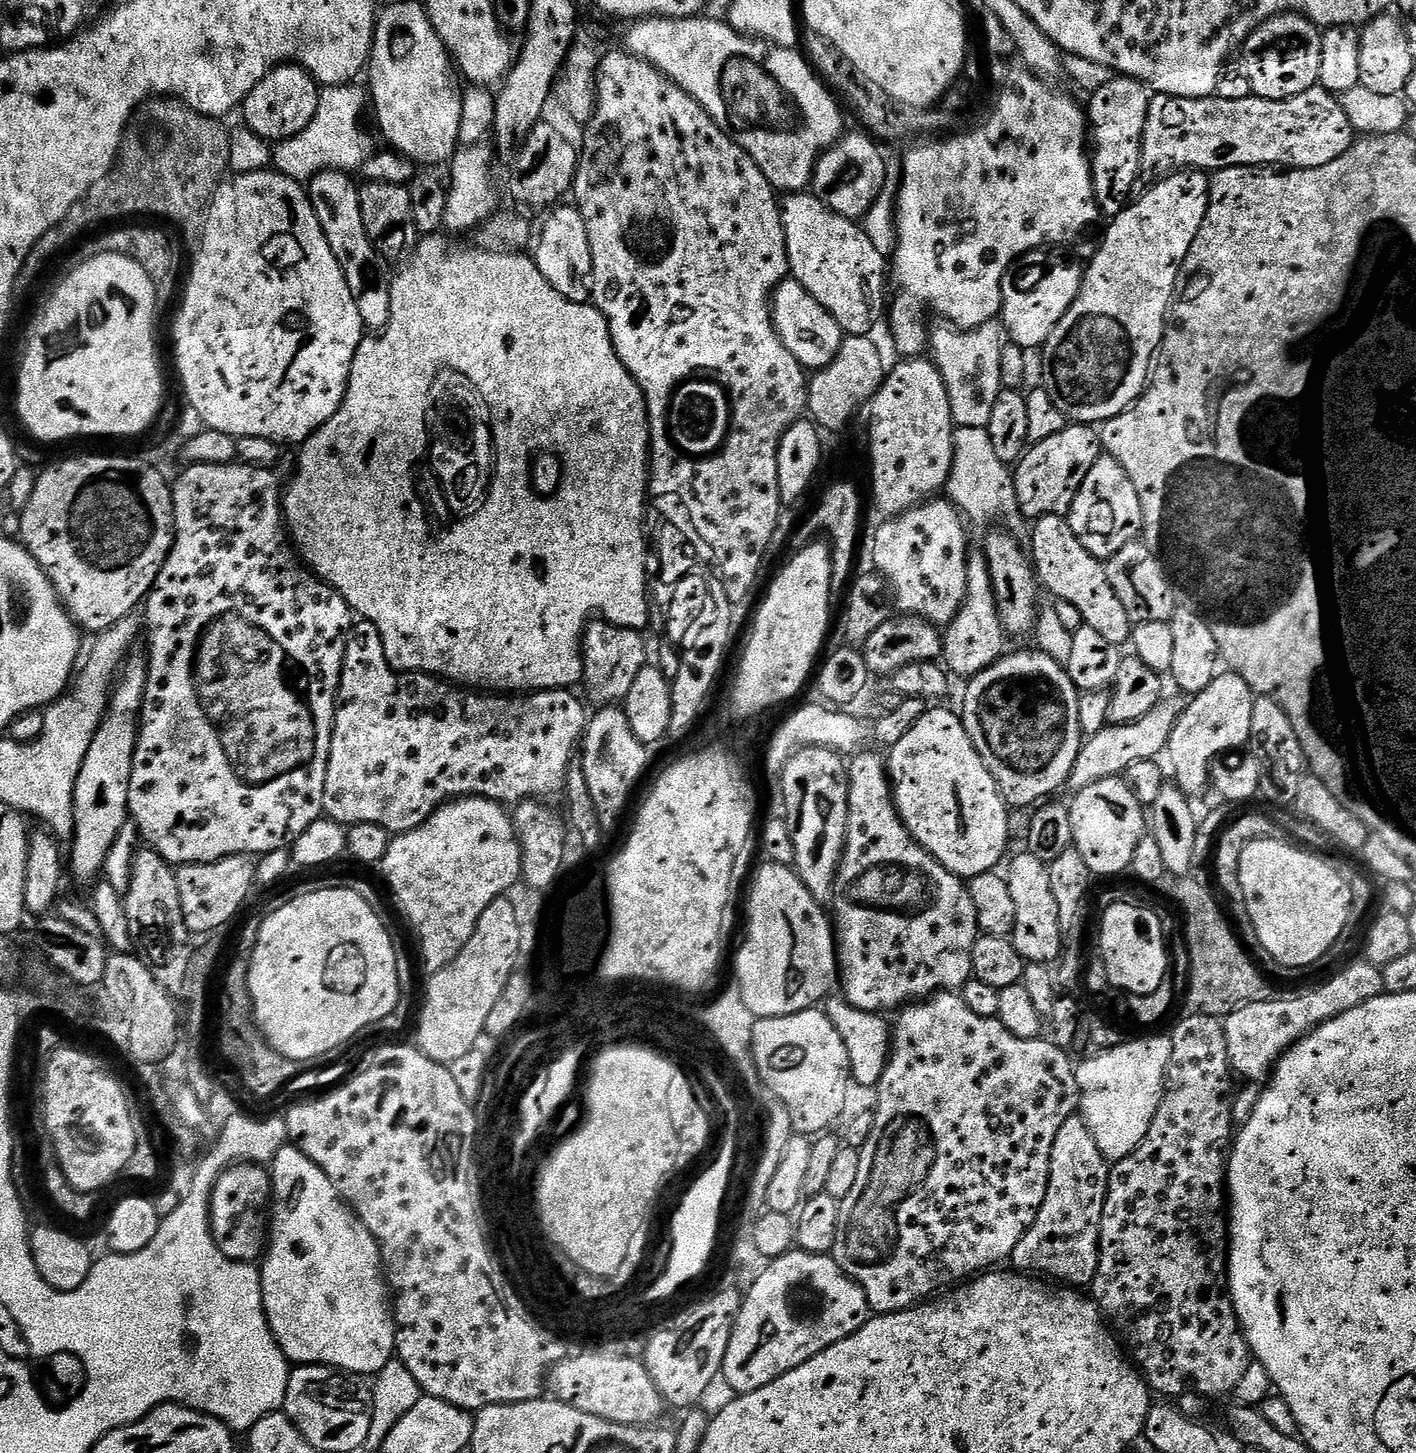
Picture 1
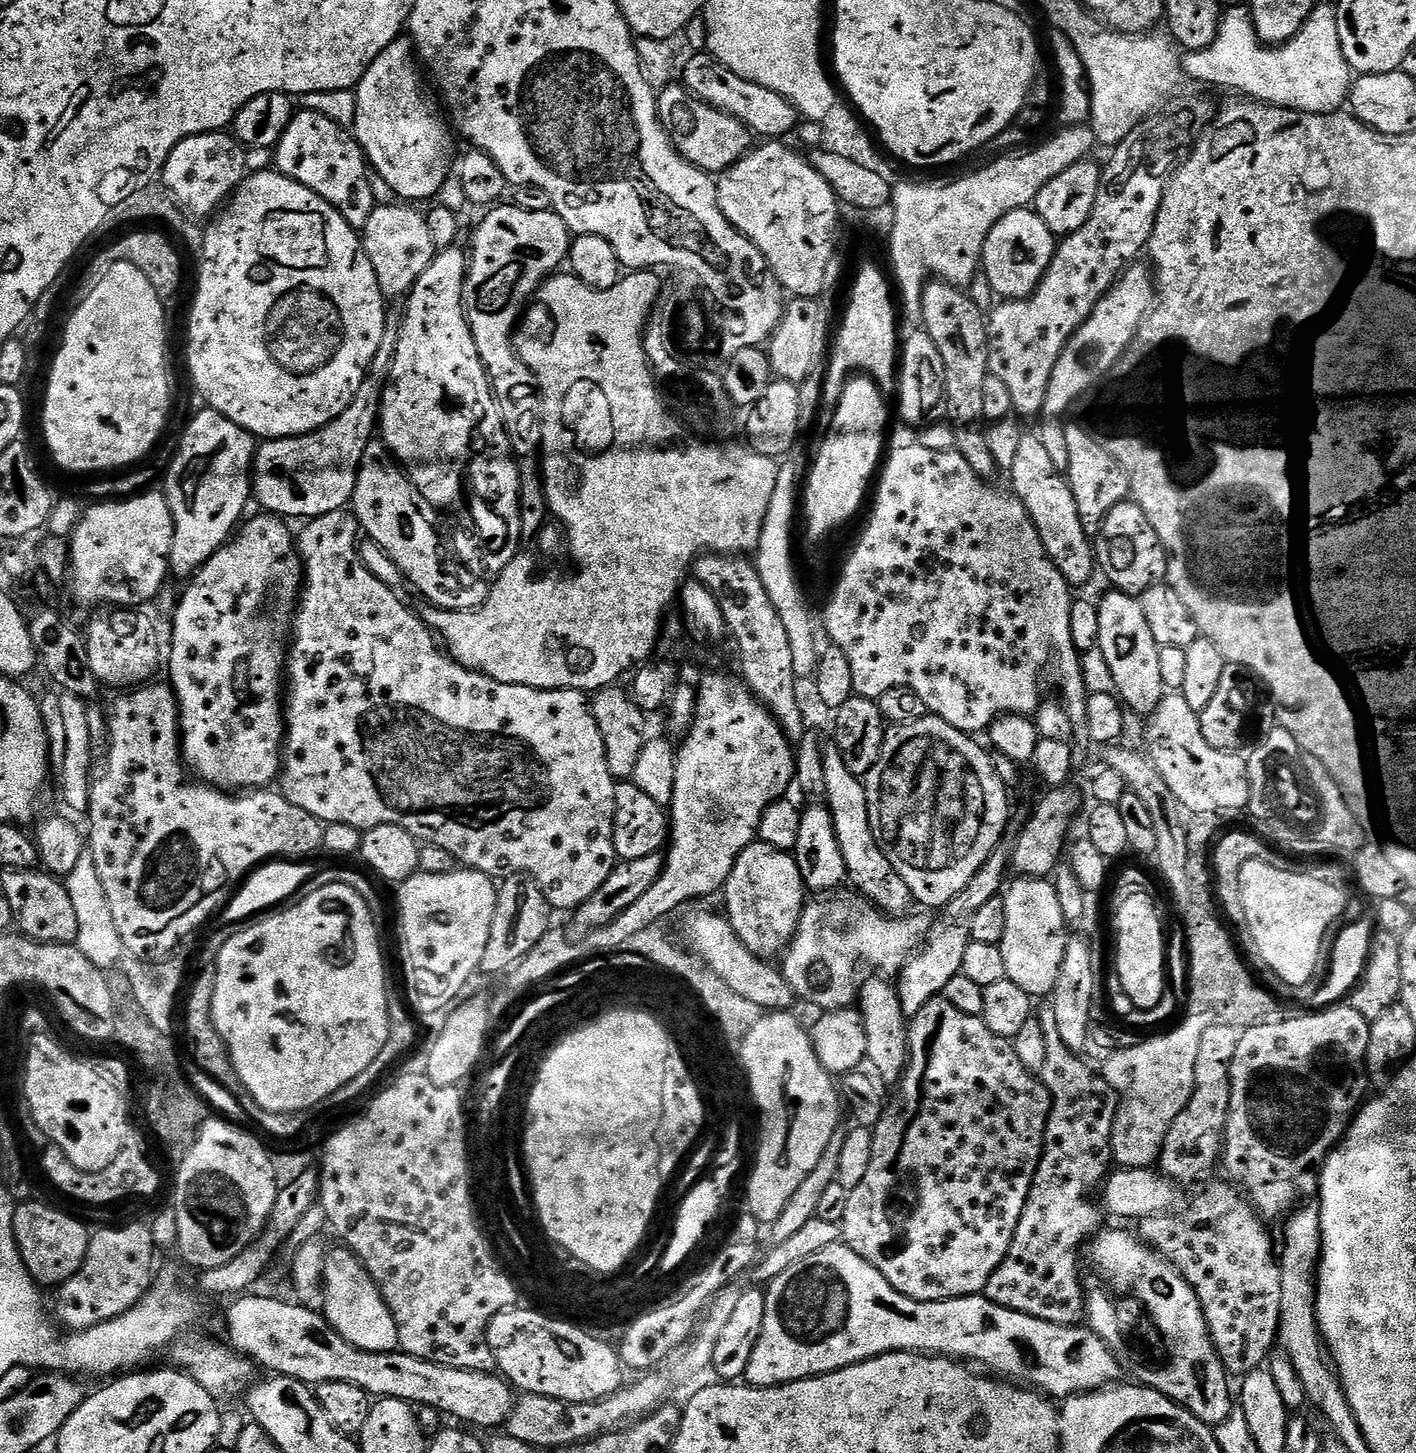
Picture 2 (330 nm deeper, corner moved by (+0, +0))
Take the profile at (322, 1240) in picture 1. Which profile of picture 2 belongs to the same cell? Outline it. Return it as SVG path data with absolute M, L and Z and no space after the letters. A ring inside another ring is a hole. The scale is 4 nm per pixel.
M347 1246L333 1247L324 1262L322 1315L346 1342L367 1352L394 1352L400 1347L398 1326L364 1263Z

